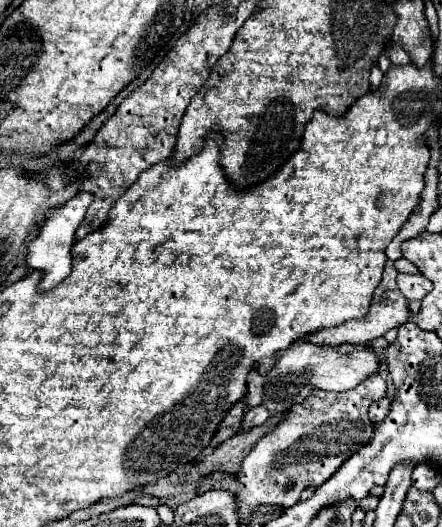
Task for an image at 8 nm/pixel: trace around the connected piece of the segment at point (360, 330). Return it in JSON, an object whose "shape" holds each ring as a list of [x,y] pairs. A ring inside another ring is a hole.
{"shape":[[[386,260],[386,266],[384,266],[384,276],[382,276],[382,282],[378,284],[378,288],[374,290],[374,296],[372,296],[372,304],[370,304],[370,312],[364,316],[364,318],[356,318],[356,320],[346,320],[344,324],[340,326],[334,326],[334,328],[324,328],[312,336],[306,338],[306,342],[312,342],[312,344],[318,344],[318,346],[340,346],[340,344],[366,344],[374,338],[380,338],[384,336],[388,330],[392,328],[398,328],[402,324],[406,324],[410,320],[410,308],[408,308],[408,300],[402,296],[402,292],[398,290],[396,286],[396,274],[398,270],[394,268],[394,262],[392,260]]]}

